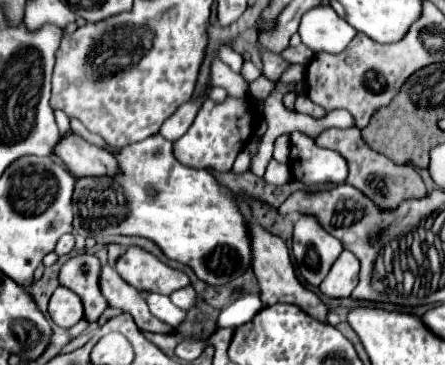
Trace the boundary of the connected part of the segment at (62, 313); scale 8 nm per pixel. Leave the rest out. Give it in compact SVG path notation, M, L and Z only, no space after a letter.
M59 285L49 301L49 315L59 327L69 329L83 317L81 299L73 291Z

